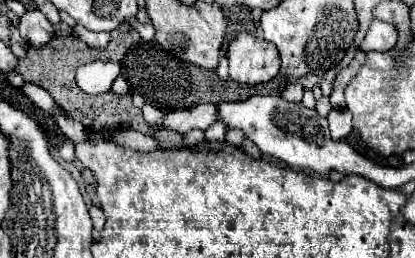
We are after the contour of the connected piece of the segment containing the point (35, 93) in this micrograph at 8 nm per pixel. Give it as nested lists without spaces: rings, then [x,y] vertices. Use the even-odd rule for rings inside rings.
[[[27,82],[21,90],[23,90],[23,94],[25,94],[37,108],[45,110],[47,114],[51,114],[51,116],[59,116],[59,114],[63,114],[63,110],[57,106],[57,102],[55,102],[43,88],[33,86],[33,84]]]

